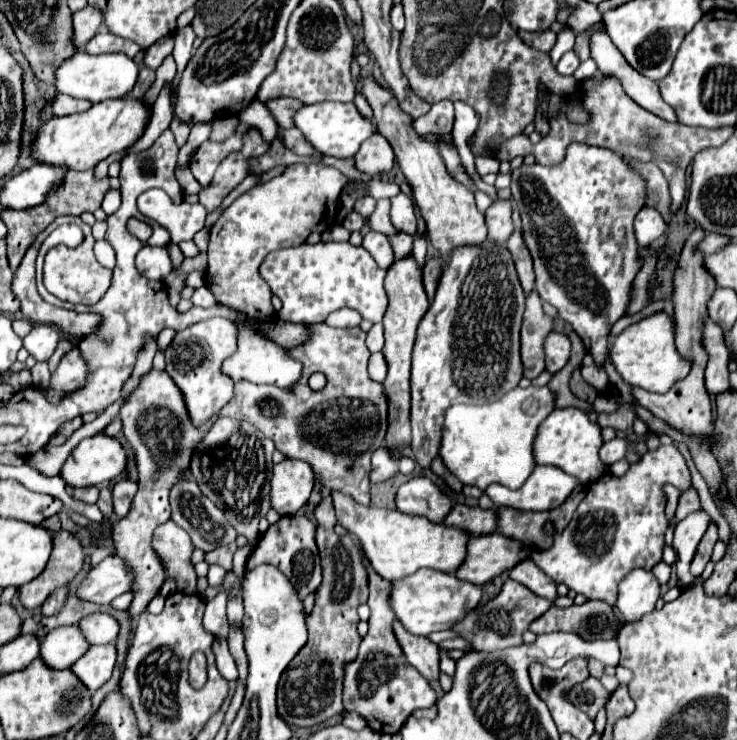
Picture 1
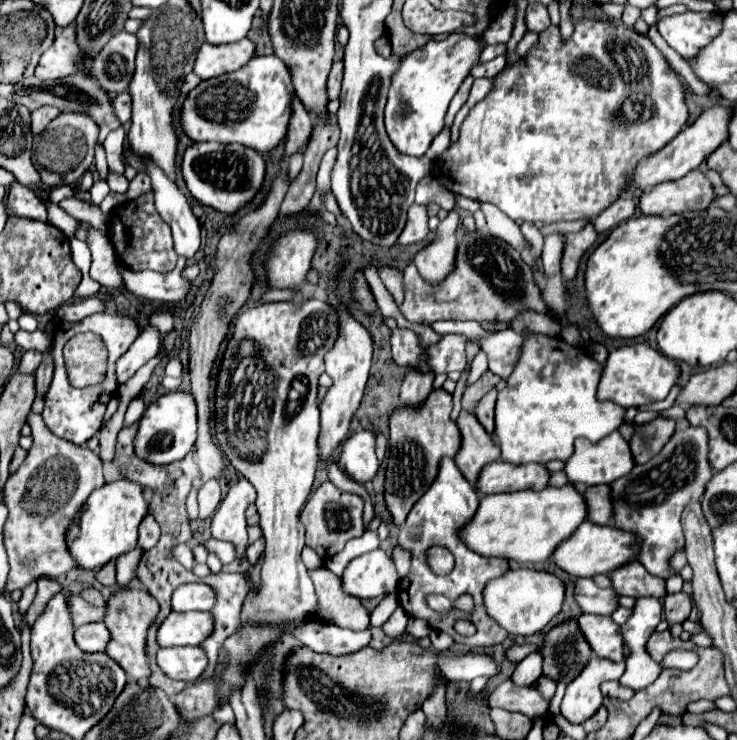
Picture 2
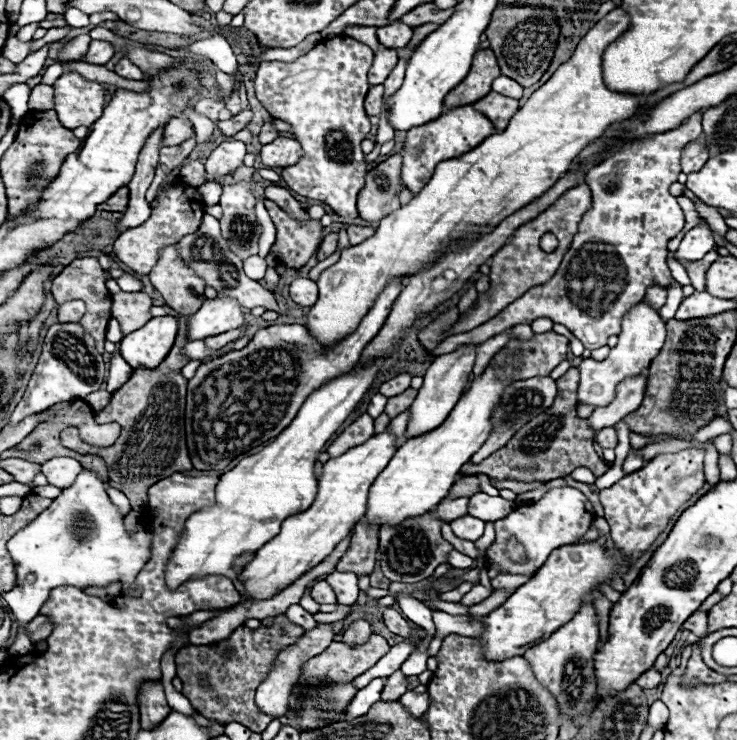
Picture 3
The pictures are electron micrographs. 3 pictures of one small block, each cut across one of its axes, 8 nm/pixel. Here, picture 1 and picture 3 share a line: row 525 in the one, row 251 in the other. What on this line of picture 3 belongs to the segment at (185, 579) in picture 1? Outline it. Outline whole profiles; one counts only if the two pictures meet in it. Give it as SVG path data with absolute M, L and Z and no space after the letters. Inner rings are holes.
M166 246L150 272L152 286L164 296L166 304L182 316L194 314L204 304L204 282L178 258L176 246Z

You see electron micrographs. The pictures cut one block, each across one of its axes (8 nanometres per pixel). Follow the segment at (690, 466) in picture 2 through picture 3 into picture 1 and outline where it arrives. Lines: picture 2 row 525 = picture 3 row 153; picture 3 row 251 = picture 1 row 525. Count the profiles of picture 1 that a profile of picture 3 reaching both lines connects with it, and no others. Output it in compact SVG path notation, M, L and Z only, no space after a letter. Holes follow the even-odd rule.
M660 446L654 452L646 452L642 460L630 466L620 478L604 474L596 484L588 484L586 498L580 502L572 522L562 534L554 536L550 550L532 552L532 560L556 584L566 584L570 590L584 594L586 598L614 606L618 598L618 584L632 570L652 570L662 562L664 534L668 528L664 514L664 484L674 484L681 491L690 484L686 458L674 446Z

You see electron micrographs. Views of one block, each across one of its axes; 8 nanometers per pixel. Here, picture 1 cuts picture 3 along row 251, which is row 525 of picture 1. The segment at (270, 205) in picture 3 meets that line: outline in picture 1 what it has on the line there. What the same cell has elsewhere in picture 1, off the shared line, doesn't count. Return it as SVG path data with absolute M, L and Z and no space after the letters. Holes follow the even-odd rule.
M282 516L276 524L272 524L258 540L258 544L254 546L246 568L252 570L256 566L262 564L272 564L276 566L280 572L284 572L292 584L298 588L300 594L304 594L304 598L314 592L322 580L322 566L320 566L320 556L318 556L318 548L316 548L316 524L306 518L306 516Z

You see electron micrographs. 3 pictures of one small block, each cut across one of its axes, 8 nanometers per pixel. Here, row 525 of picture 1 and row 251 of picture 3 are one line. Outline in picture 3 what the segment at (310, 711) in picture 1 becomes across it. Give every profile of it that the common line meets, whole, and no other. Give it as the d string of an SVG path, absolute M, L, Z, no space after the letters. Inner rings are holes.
M328 234L328 236L322 240L322 244L320 244L318 252L316 252L318 262L320 262L320 260L326 260L330 254L334 254L334 252L336 252L336 246L338 246L338 234Z

